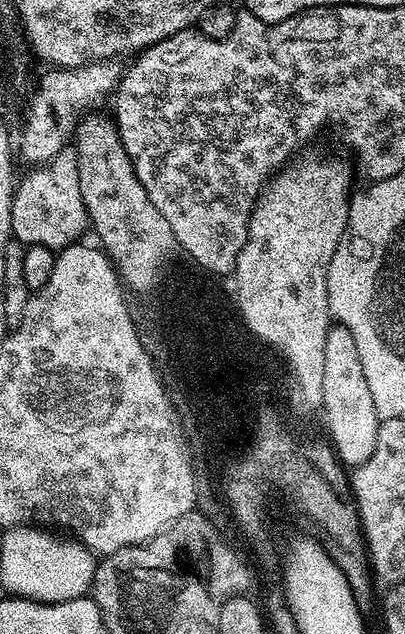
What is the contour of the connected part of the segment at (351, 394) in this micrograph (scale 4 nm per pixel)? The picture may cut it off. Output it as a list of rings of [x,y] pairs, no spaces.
[[[333,324],[326,335],[326,355],[322,366],[322,399],[324,421],[328,424],[327,436],[345,466],[360,465],[374,451],[374,439],[382,418],[376,414],[374,399],[370,399],[370,386],[362,372],[362,359],[358,359],[358,347],[354,335],[344,325]]]

